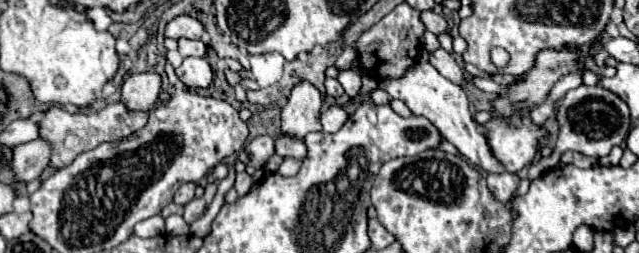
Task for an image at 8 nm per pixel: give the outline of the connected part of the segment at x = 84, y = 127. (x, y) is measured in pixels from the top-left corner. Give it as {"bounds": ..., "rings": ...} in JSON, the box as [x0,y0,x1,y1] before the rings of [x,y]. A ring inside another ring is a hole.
{"bounds":[37,102,147,170],"rings":[[[115,102],[105,106],[101,112],[97,112],[93,107],[80,108],[76,113],[70,113],[59,106],[51,106],[49,110],[43,112],[43,118],[37,122],[39,126],[39,136],[51,144],[51,160],[49,166],[55,170],[61,170],[69,166],[81,152],[87,152],[101,142],[113,142],[113,140],[123,140],[131,136],[133,132],[141,130],[147,124],[147,114],[145,112],[131,112],[123,102]]]}

